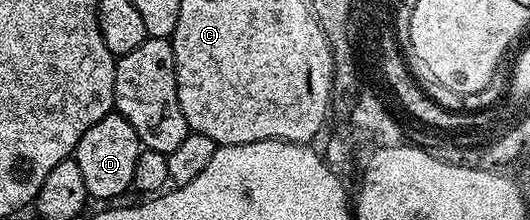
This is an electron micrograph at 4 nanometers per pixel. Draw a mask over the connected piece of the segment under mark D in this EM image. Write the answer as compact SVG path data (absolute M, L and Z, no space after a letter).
M118 113L107 114L105 118L98 120L98 124L86 128L82 140L78 140L74 157L78 168L82 171L82 180L86 180L89 199L116 198L119 194L126 193L127 190L131 191L133 189L134 164L138 164L141 149L138 132L134 132L134 128L130 128L128 121Z

